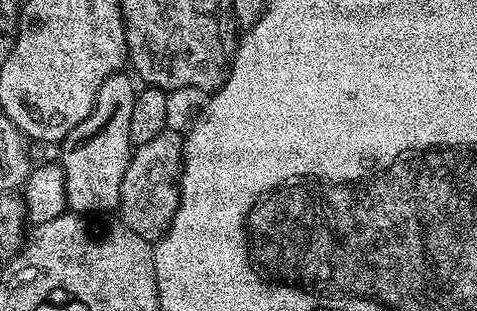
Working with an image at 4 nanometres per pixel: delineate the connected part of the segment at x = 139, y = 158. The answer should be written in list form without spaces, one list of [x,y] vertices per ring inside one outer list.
[[[171,131],[159,133],[154,139],[150,139],[150,143],[135,146],[132,156],[128,158],[126,175],[122,175],[120,184],[118,217],[143,241],[159,241],[170,227],[180,202],[181,168],[182,137]]]

